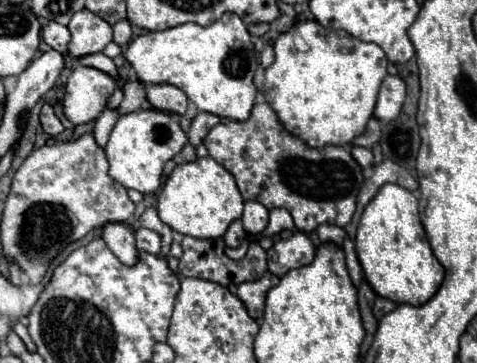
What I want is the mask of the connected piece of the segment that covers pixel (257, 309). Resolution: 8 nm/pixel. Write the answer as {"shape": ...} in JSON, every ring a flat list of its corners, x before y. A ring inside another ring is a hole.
{"shape":[[265,273,261,279,257,281,251,281,251,283,241,283,239,285,239,299,245,303,249,315,259,321,263,317,263,311,265,311,265,297,267,297,267,291,271,287,275,287,279,283,279,277,273,275,273,273]]}

